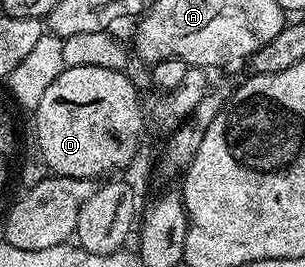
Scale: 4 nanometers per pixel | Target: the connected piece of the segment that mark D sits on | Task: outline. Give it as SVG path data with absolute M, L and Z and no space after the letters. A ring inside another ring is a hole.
M104 66L63 67L56 82L44 90L40 106L32 109L34 136L38 139L37 155L53 175L94 180L105 172L114 172L130 164L138 156L138 143L142 140L144 100L138 97L138 88L126 77L125 71L108 70Z

